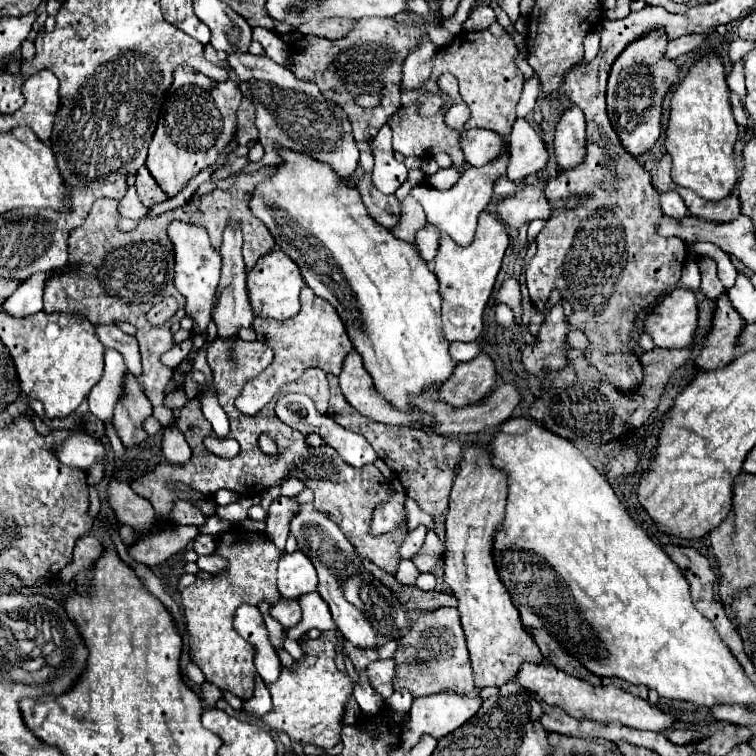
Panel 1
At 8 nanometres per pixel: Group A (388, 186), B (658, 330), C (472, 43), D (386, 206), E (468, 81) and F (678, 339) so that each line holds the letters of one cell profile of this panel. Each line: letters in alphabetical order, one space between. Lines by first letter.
A
B F
C E
D

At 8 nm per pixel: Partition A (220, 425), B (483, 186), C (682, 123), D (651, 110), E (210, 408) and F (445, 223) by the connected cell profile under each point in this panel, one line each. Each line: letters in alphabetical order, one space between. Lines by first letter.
A E
B F
C
D

